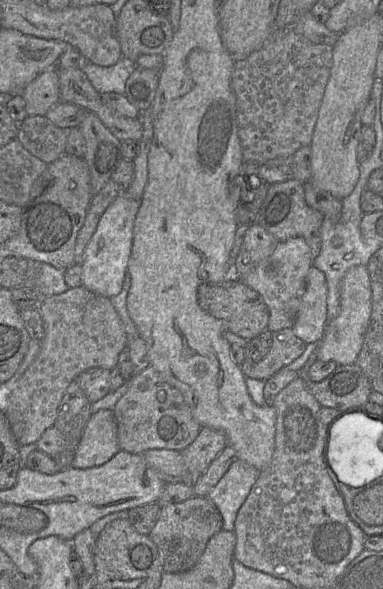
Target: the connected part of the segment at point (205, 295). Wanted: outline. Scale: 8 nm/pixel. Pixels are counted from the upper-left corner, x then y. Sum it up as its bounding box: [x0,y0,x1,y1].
[198,280,269,341]

